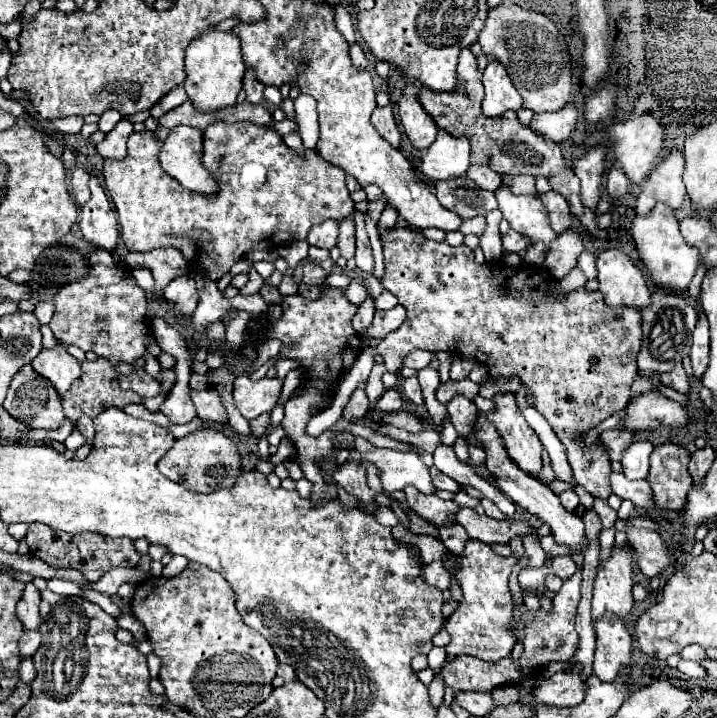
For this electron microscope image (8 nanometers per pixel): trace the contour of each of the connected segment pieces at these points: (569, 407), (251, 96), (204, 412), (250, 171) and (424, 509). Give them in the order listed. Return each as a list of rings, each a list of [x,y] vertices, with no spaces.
[[[409,226],[381,230],[379,238],[385,256],[385,276],[381,284],[393,296],[397,296],[399,304],[407,310],[407,320],[401,324],[401,328],[389,334],[389,338],[383,338],[371,350],[359,352],[359,358],[343,376],[343,382],[339,384],[339,390],[333,396],[333,406],[309,420],[307,434],[319,436],[341,418],[347,398],[370,374],[368,370],[373,365],[373,354],[383,356],[385,368],[389,372],[399,372],[405,356],[415,348],[429,352],[445,350],[451,354],[465,354],[487,368],[487,376],[483,378],[483,382],[497,382],[499,378],[511,380],[513,376],[521,380],[521,386],[525,386],[527,390],[529,404],[533,404],[535,410],[539,410],[547,418],[553,432],[567,448],[567,458],[573,468],[577,484],[583,486],[591,496],[607,500],[611,496],[611,460],[607,448],[599,444],[599,440],[591,446],[585,446],[583,436],[591,432],[599,422],[619,412],[621,406],[627,406],[629,402],[631,384],[637,376],[637,354],[641,348],[641,312],[627,306],[607,306],[599,290],[589,292],[585,288],[579,288],[563,296],[551,298],[557,280],[545,268],[511,268],[503,262],[477,264],[473,252],[467,246],[461,244],[453,248],[447,242],[429,240],[419,230],[411,230]]]
[[[245,70],[245,78],[243,78],[243,88],[247,92],[247,102],[251,104],[257,104],[261,102],[263,98],[263,90],[265,90],[265,84],[257,80],[257,76],[253,74],[253,70]]]
[[[209,386],[205,390],[193,390],[191,392],[191,400],[193,400],[197,416],[201,420],[211,420],[211,422],[217,422],[217,424],[227,424],[227,420],[229,420],[227,410],[225,410],[225,406],[221,402],[219,392],[213,386]]]
[[[213,122],[203,132],[203,146],[203,164],[217,176],[221,188],[215,198],[205,198],[185,190],[159,166],[161,142],[149,130],[133,132],[129,136],[125,160],[105,160],[105,188],[113,198],[115,210],[119,214],[121,236],[131,252],[151,252],[173,246],[181,250],[187,260],[203,262],[211,280],[219,280],[243,254],[251,250],[275,250],[283,242],[305,240],[309,228],[315,224],[321,224],[327,218],[343,220],[353,214],[353,202],[345,186],[345,172],[339,166],[325,162],[315,150],[307,150],[307,154],[301,158],[275,130],[265,130],[253,122]]]
[[[405,486],[403,492],[407,496],[407,504],[411,506],[411,510],[429,524],[433,524],[435,528],[455,524],[455,514],[461,510],[455,502],[441,500],[435,494],[433,496],[421,494],[415,486]]]

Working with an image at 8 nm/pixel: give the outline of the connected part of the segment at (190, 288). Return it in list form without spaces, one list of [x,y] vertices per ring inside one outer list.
[[[177,276],[169,282],[169,286],[163,292],[165,302],[173,306],[175,312],[179,314],[193,314],[193,310],[197,308],[199,302],[199,294],[195,288],[195,280],[193,276]]]

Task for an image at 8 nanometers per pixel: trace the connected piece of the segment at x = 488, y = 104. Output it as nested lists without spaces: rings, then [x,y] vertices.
[[[489,62],[483,70],[483,86],[485,86],[485,98],[483,98],[483,114],[485,116],[501,116],[507,110],[519,110],[523,100],[517,94],[507,70],[501,66],[501,62]]]

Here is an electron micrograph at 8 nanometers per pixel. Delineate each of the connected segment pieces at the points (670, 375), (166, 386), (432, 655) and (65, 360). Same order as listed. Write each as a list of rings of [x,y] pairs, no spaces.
[[[677,363],[672,372],[660,373],[659,379],[665,386],[670,386],[681,394],[687,394],[690,383],[682,363]]]
[[[161,370],[159,374],[157,374],[157,382],[161,384],[161,394],[169,394],[171,392],[171,388],[173,388],[173,384],[175,384],[175,372],[173,370]]]
[[[435,646],[429,654],[427,654],[427,660],[429,660],[429,668],[431,670],[435,670],[435,668],[441,668],[443,666],[443,662],[445,662],[445,650],[443,648],[439,648],[439,646]]]
[[[61,344],[51,350],[41,350],[41,354],[31,362],[31,366],[55,386],[59,396],[65,396],[71,384],[81,376],[79,362],[71,358]]]

